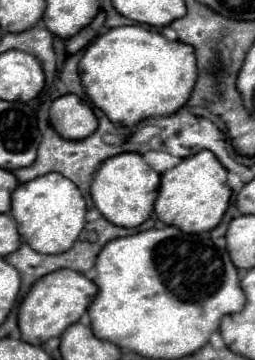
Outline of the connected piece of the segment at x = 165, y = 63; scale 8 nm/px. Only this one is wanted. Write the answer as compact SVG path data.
M144 25L114 27L104 35L98 35L84 51L80 59L80 77L88 99L94 107L102 109L114 125L130 127L150 117L176 113L186 105L196 83L196 57L194 47L182 41L168 41L160 31L146 29Z

